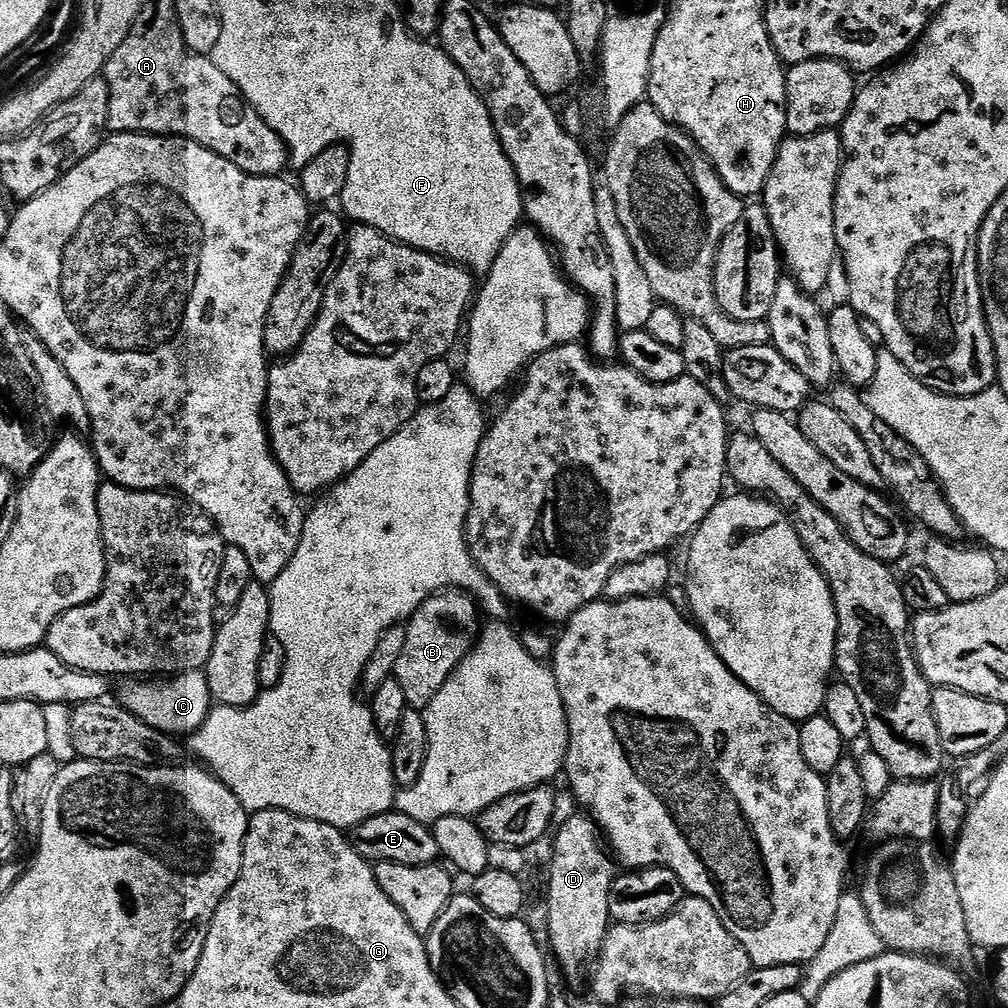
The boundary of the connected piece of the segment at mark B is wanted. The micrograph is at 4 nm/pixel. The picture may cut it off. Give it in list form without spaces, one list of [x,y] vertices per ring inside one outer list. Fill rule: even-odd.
[[[446,590],[441,593],[439,601],[433,596],[425,601],[424,611],[413,614],[416,620],[408,620],[406,624],[406,642],[398,656],[394,678],[402,688],[405,702],[409,709],[423,710],[438,694],[438,690],[452,677],[453,670],[468,654],[464,650],[467,638],[463,629],[449,630],[446,622],[457,620],[472,621],[472,610],[476,602],[463,591]]]

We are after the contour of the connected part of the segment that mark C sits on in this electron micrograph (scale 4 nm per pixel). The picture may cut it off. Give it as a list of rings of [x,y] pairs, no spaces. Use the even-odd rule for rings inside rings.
[[[203,671],[182,672],[168,678],[140,678],[135,682],[124,682],[120,688],[118,703],[130,714],[134,714],[146,726],[169,734],[191,734],[202,722],[206,722],[208,712],[214,707],[207,675]]]

